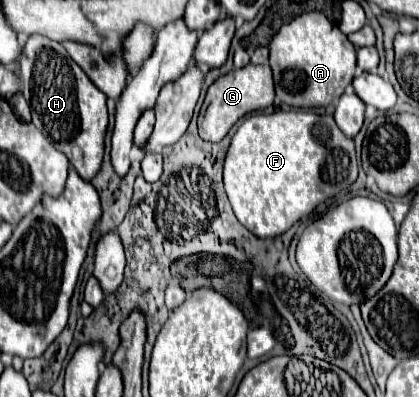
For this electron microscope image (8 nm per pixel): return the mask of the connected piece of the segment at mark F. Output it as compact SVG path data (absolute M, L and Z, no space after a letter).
M276 111L248 117L232 137L224 161L224 189L238 221L256 237L278 237L316 205L358 177L354 139L342 135L332 115Z

